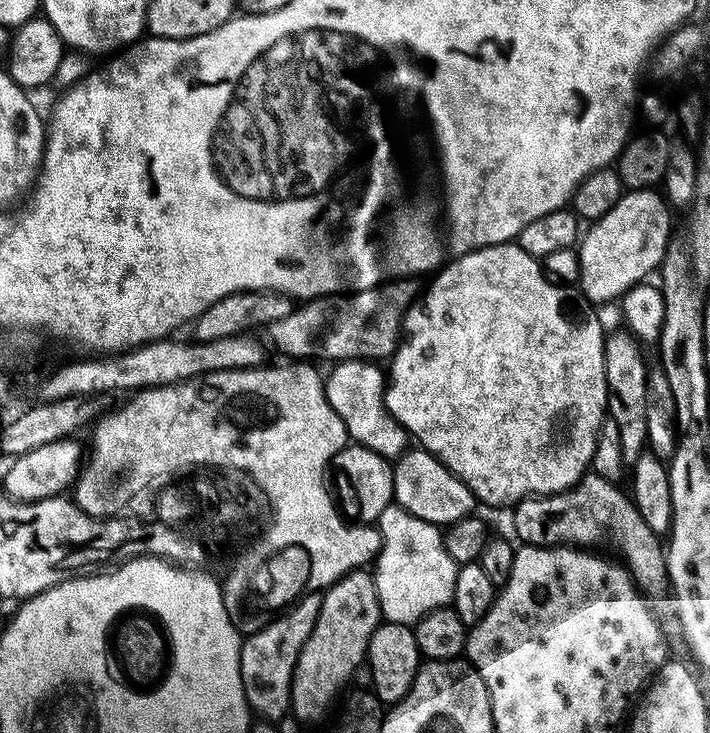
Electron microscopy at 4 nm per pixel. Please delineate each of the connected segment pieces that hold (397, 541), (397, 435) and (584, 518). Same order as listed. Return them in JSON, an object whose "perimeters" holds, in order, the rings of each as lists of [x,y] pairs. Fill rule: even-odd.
{"perimeters":[[[[395,502],[386,510],[382,510],[378,527],[382,543],[380,554],[374,561],[374,577],[381,617],[389,624],[414,626],[434,609],[451,605],[458,565],[456,559],[446,550],[443,531],[437,525],[410,514]]],[[[341,360],[333,367],[336,369],[332,373],[327,373],[324,393],[330,406],[334,406],[338,418],[342,418],[349,441],[366,446],[374,450],[374,454],[382,454],[392,462],[409,451],[410,437],[386,406],[386,376],[383,371],[380,373],[380,367],[379,363],[366,360]]],[[[586,474],[567,492],[550,496],[529,496],[515,505],[512,528],[524,544],[537,546],[575,546],[581,550],[600,544],[604,536],[620,551],[623,567],[628,569],[637,588],[648,592],[665,591],[668,584],[666,548],[661,537],[638,514],[632,497],[623,487],[595,474]]]]}

